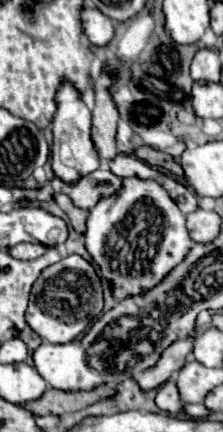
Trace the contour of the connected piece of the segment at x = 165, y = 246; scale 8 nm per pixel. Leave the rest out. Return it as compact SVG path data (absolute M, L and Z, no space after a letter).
M124 178L122 192L102 198L90 210L84 246L102 276L112 284L112 296L124 300L160 284L186 258L194 240L188 236L186 216L158 182Z

